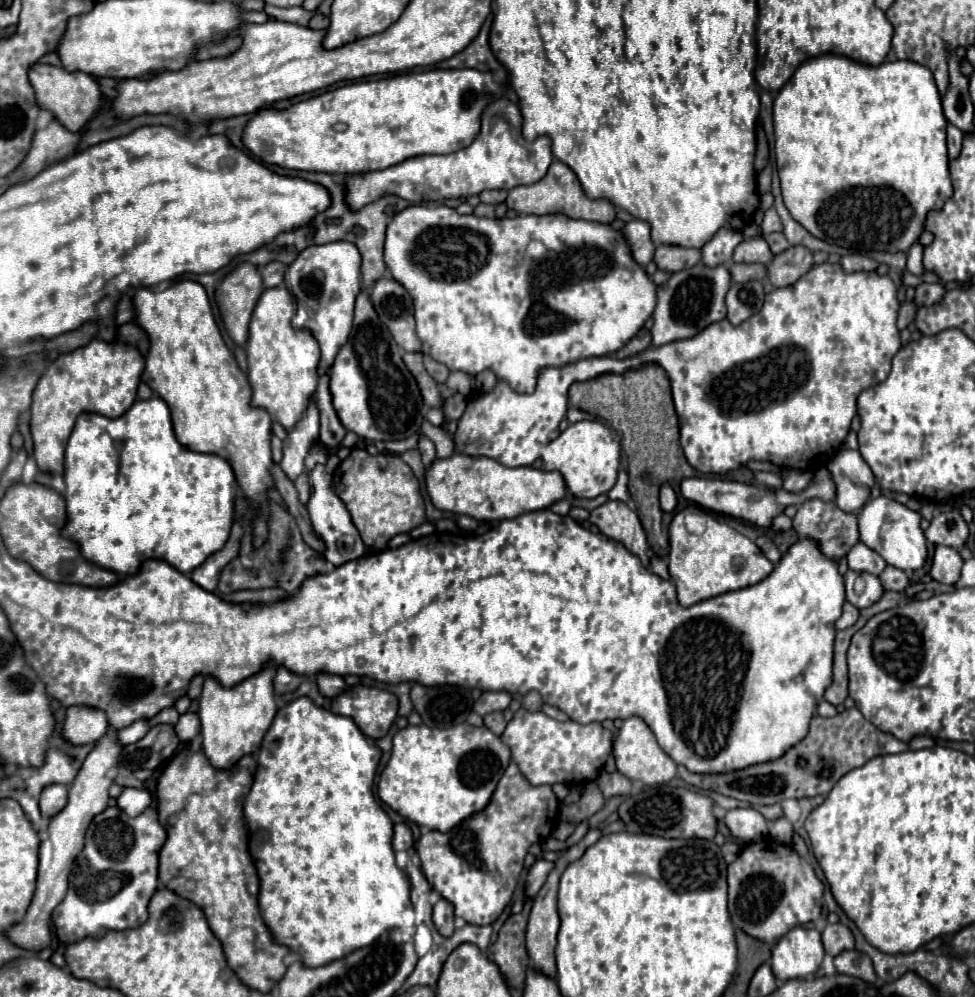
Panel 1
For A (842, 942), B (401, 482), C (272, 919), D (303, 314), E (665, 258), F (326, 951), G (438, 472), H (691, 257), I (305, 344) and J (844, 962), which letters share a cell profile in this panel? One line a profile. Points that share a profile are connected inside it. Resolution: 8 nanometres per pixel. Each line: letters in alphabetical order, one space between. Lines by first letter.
A
B
C F
D
E H
G
I
J

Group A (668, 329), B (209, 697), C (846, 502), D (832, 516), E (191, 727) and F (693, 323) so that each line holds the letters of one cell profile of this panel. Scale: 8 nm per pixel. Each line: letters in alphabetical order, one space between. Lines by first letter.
A F
B
C
D
E

